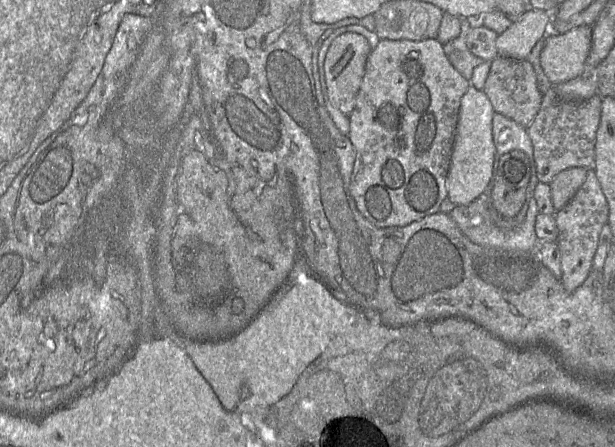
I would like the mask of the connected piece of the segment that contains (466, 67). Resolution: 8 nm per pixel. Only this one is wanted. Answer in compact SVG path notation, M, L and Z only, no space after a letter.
M461 18L460 35L444 45L448 61L469 82L475 67L484 62L467 48L466 36L471 28L468 18Z

